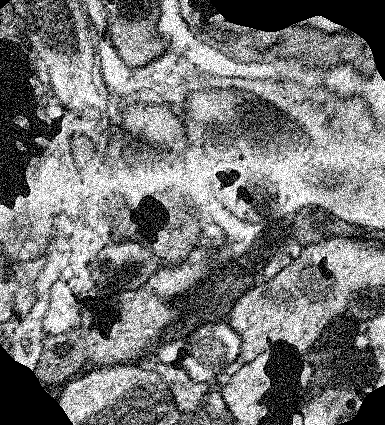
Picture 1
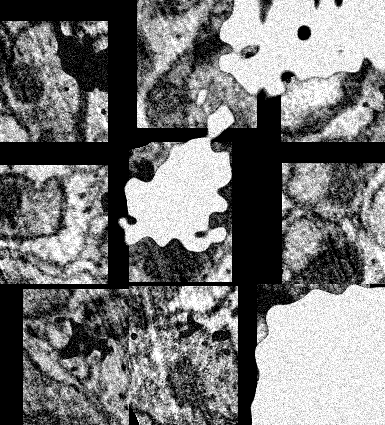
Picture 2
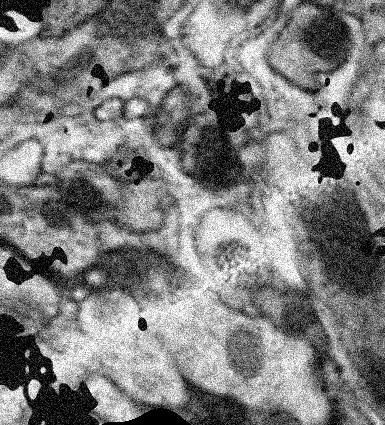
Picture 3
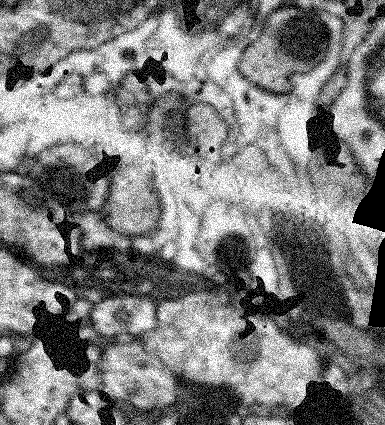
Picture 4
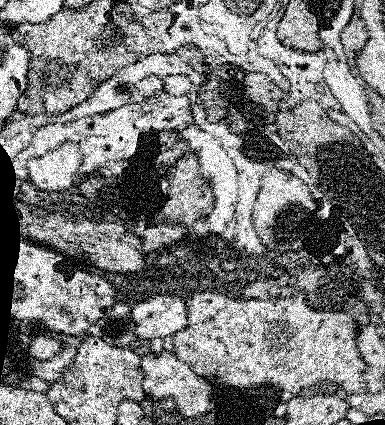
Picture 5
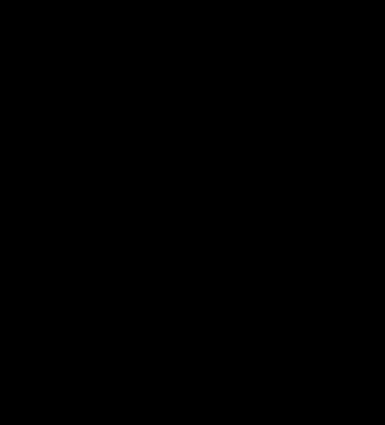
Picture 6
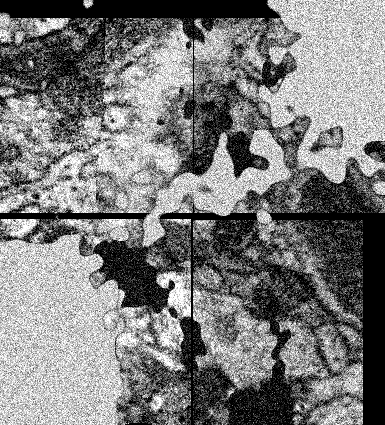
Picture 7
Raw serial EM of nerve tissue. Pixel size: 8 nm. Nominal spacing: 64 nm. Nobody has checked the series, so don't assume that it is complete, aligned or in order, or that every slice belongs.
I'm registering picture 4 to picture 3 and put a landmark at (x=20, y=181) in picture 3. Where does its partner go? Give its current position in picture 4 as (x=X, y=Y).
(x=4, y=170)

